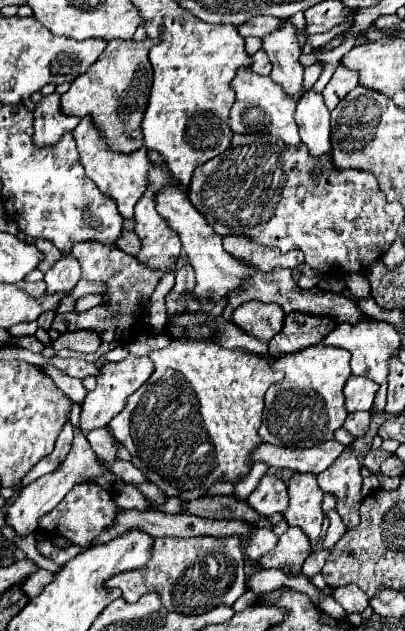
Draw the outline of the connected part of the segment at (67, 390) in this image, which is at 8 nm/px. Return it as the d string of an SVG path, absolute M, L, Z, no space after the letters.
M44 366L44 372L56 382L56 386L58 386L72 402L80 402L80 396L86 396L86 394L88 394L88 390L80 384L80 380L70 378L68 374L56 370L54 366Z

